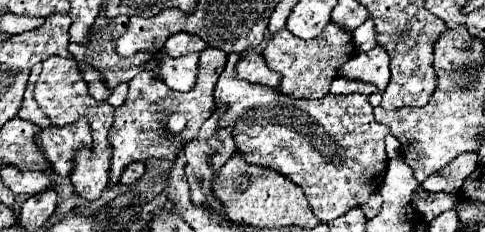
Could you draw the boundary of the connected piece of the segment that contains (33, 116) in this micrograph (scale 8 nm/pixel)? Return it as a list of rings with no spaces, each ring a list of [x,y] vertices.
[[[28,82],[28,90],[26,90],[26,96],[24,96],[24,102],[22,102],[22,108],[18,110],[18,116],[22,120],[28,120],[28,122],[34,122],[36,126],[40,128],[48,128],[52,122],[46,118],[46,114],[40,110],[40,106],[36,104],[34,100],[34,82]]]

